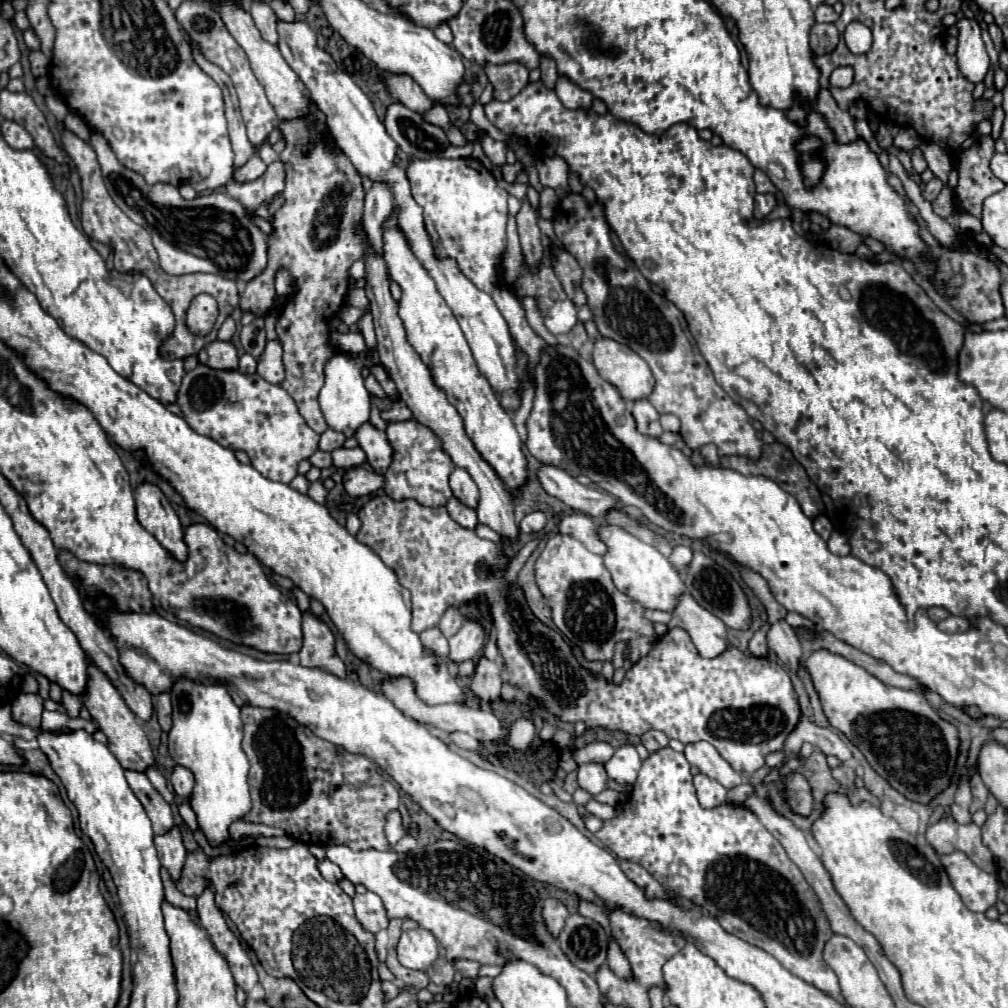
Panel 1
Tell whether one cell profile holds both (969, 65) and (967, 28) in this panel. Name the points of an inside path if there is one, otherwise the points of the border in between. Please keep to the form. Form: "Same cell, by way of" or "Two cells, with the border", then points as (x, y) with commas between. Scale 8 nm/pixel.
Same cell, by way of (962, 44)

